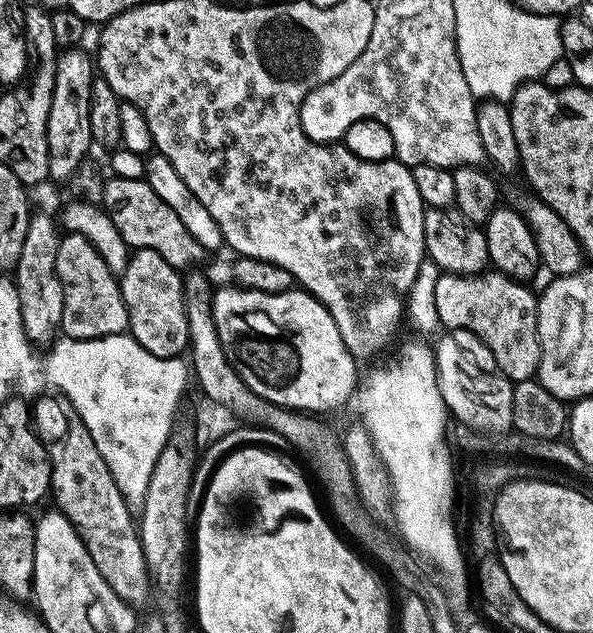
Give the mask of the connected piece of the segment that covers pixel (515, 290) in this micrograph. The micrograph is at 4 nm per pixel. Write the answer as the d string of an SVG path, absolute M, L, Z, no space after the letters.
M442 272L436 280L436 312L440 312L442 326L450 332L467 330L475 334L494 357L493 365L513 383L534 378L542 355L538 335L538 299L535 291L526 286L529 285L517 278L497 272Z

